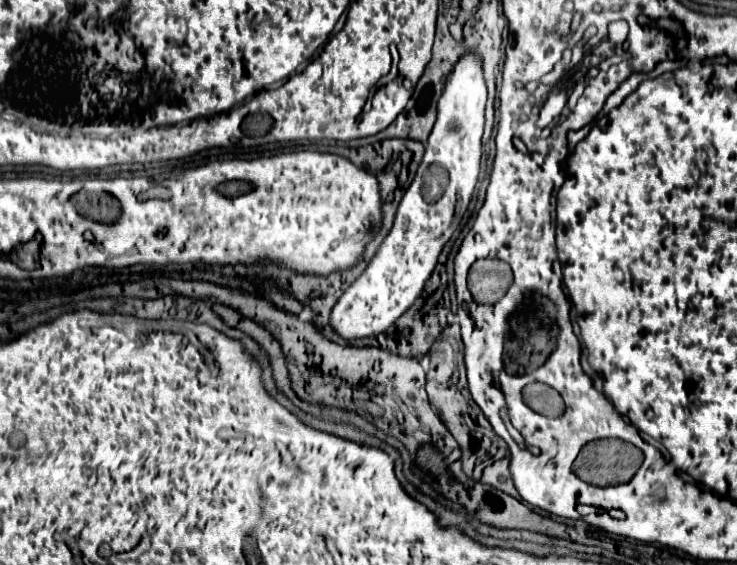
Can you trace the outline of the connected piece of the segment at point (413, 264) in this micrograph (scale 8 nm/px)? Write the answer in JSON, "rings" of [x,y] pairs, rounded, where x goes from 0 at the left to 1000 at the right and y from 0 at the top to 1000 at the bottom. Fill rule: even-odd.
{"rings":[[[638,85],[624,99],[608,135],[605,156],[594,177],[592,219],[578,248],[575,280],[540,365],[532,407],[499,464],[497,478],[450,545],[448,573],[464,598],[480,602],[524,588],[570,524],[602,432],[621,404],[643,343],[651,308],[657,188],[659,145],[654,99]]]}

